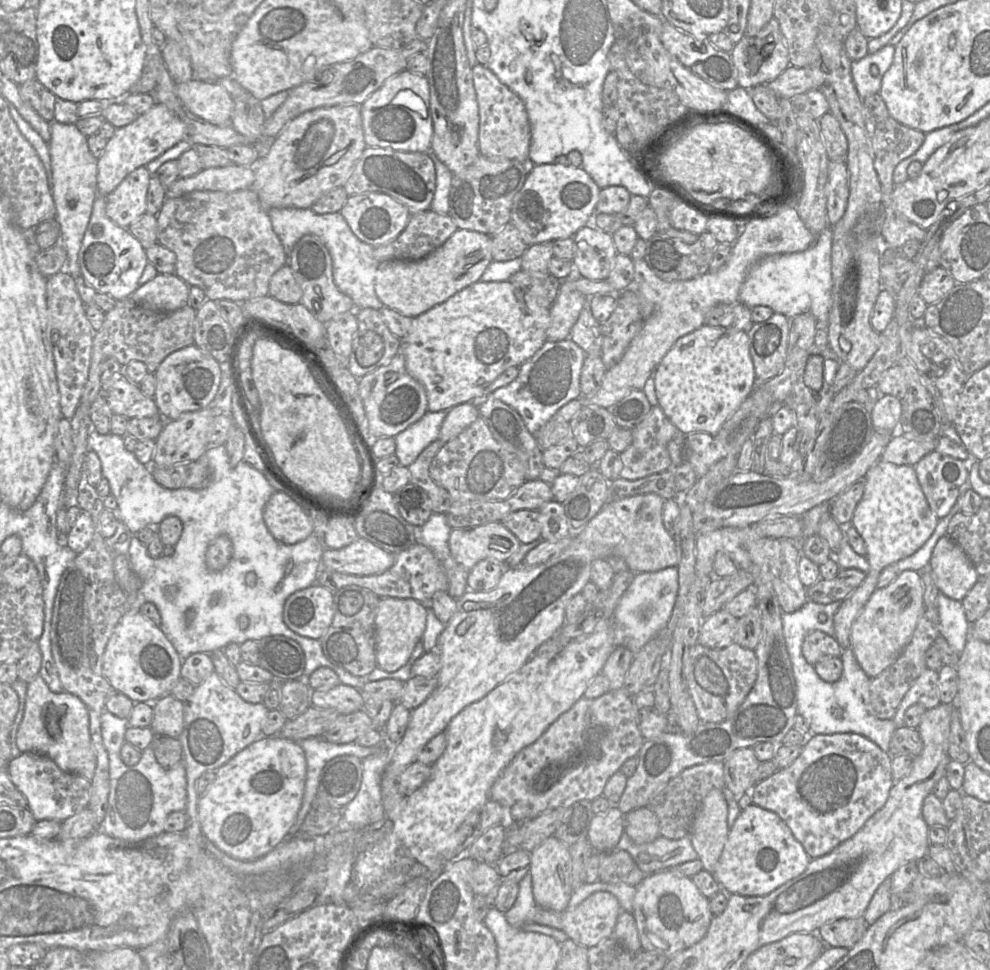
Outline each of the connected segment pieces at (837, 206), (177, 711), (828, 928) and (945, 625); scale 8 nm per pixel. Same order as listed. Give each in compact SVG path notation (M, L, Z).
M829 160L826 197L828 224L831 227L843 217L849 193L849 172L846 161Z
M165 694L154 702L151 729L157 736L178 738L184 726L184 702Z
M864 917L829 921L818 930L819 938L827 947L851 949L862 939L869 925Z
M940 592L937 608L940 618L940 635L947 640L957 654L961 654L970 637L972 625L966 618L962 602Z

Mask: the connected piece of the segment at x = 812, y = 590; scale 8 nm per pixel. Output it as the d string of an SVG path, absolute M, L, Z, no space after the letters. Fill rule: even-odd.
M841 569L834 579L821 579L818 583L807 587L808 600L820 604L830 604L845 600L866 577L866 573L858 569Z

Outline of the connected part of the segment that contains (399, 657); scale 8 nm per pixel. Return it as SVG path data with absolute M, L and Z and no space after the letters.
M384 597L380 599L375 616L375 654L377 666L395 672L409 660L426 628L427 609L412 598Z

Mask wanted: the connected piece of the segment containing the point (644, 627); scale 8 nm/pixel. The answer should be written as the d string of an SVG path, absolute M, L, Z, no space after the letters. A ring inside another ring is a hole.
M667 567L656 572L635 573L632 583L623 593L614 612L613 628L615 646L623 646L633 654L636 654L655 635L666 628L674 609L678 588L678 570L676 567ZM664 587L670 587L670 592L666 595L662 595L661 593Z

